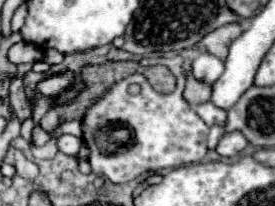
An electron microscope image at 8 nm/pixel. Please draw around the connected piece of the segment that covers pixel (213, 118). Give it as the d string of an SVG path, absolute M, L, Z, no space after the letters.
M212 102L198 104L198 106L196 106L196 114L198 114L208 126L212 126L212 124L224 124L224 116L226 116L226 112L220 110L220 108L216 108Z

